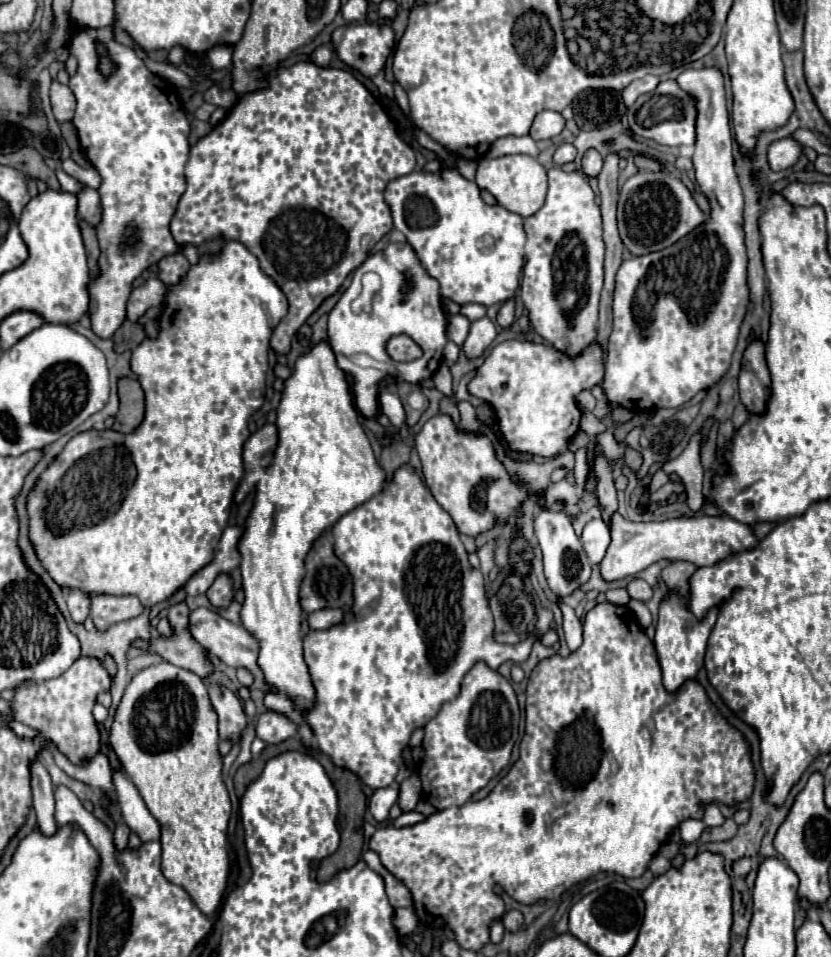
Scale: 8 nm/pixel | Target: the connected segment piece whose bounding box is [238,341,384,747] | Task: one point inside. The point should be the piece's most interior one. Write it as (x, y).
(324, 466)

